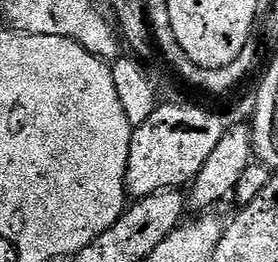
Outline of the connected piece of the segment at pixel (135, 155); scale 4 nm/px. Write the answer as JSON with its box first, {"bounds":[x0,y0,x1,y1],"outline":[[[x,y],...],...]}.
{"bounds":[124,105,226,199],"outline":[[[157,105],[146,124],[135,127],[130,140],[130,160],[124,184],[133,199],[154,192],[175,190],[189,185],[217,147],[226,129],[216,114],[200,106]]]}

